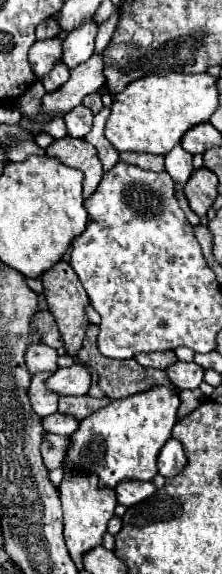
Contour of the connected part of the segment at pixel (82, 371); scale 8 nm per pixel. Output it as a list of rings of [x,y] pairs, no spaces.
[[[74,363],[68,369],[54,371],[44,385],[58,395],[86,395],[90,389],[90,373],[86,367]]]

